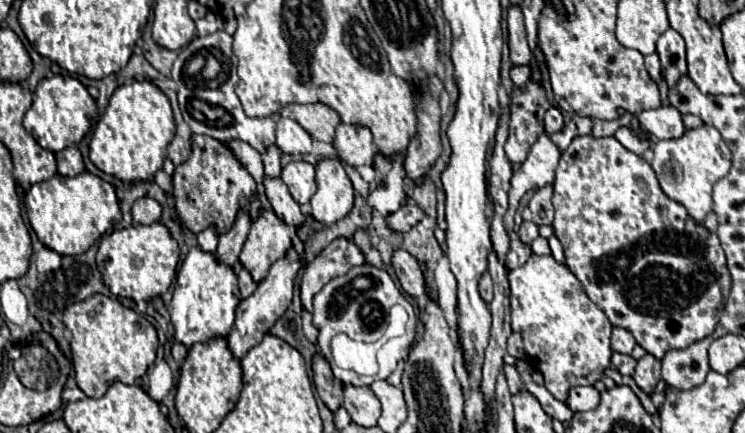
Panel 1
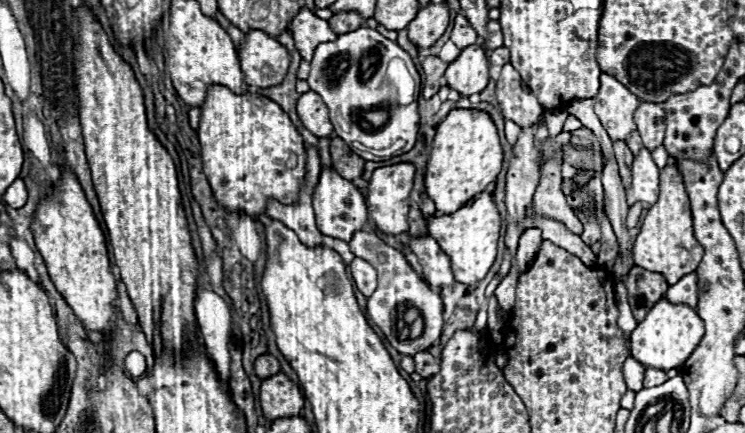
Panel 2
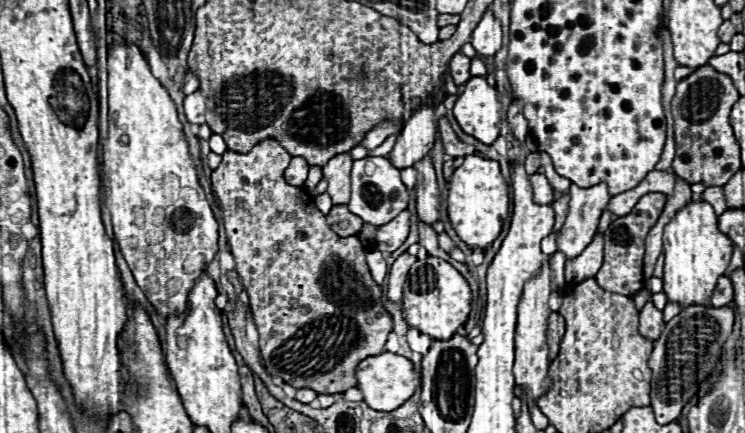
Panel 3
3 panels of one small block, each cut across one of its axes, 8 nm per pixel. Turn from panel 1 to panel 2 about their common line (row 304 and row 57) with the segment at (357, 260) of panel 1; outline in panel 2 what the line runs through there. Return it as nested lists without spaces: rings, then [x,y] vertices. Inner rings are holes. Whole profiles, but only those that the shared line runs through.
[[[302,8],[298,12],[298,16],[294,16],[294,20],[290,22],[290,32],[294,36],[296,48],[300,50],[304,60],[312,60],[314,48],[326,40],[336,40],[338,36],[330,30],[328,22],[318,18],[314,12],[310,12],[308,8]]]

